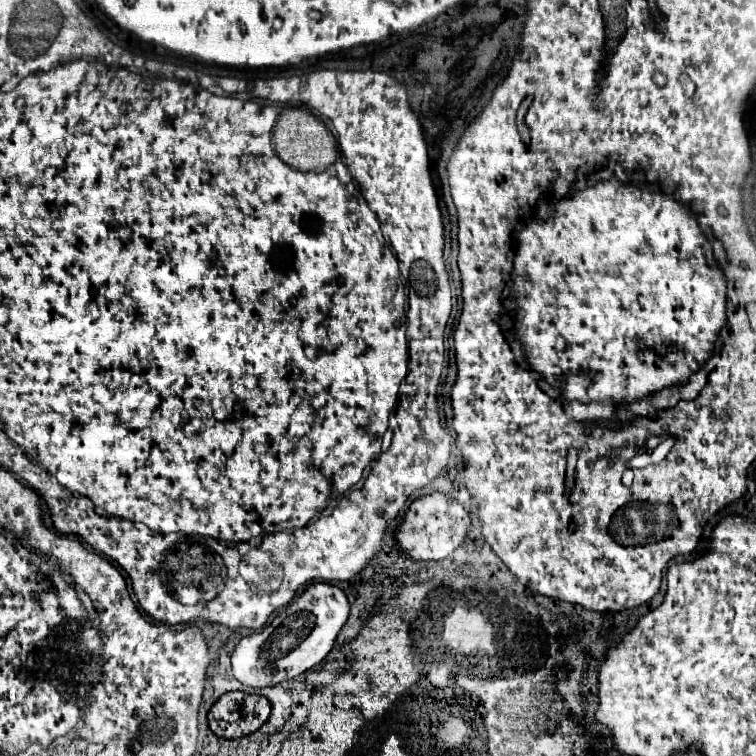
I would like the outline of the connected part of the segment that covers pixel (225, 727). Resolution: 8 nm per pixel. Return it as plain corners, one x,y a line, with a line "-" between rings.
226,692
208,712
208,726
218,738
242,738
256,732
270,716
264,696

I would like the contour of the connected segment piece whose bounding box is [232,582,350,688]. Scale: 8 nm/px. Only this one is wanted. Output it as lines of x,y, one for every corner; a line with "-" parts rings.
324,582
308,586
296,602
286,606
286,610
272,620
270,626
240,640
240,644
232,652
234,678
248,688
276,686
284,680
296,678
298,674
310,670
326,658
340,628
346,624
348,614
348,598
338,586

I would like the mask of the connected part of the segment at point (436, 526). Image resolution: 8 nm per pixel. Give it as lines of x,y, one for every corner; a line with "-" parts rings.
434,492
430,496
418,498
410,504
396,530
396,550
416,562
442,560
452,554
464,540
470,526
470,516
462,504
448,500
444,494

